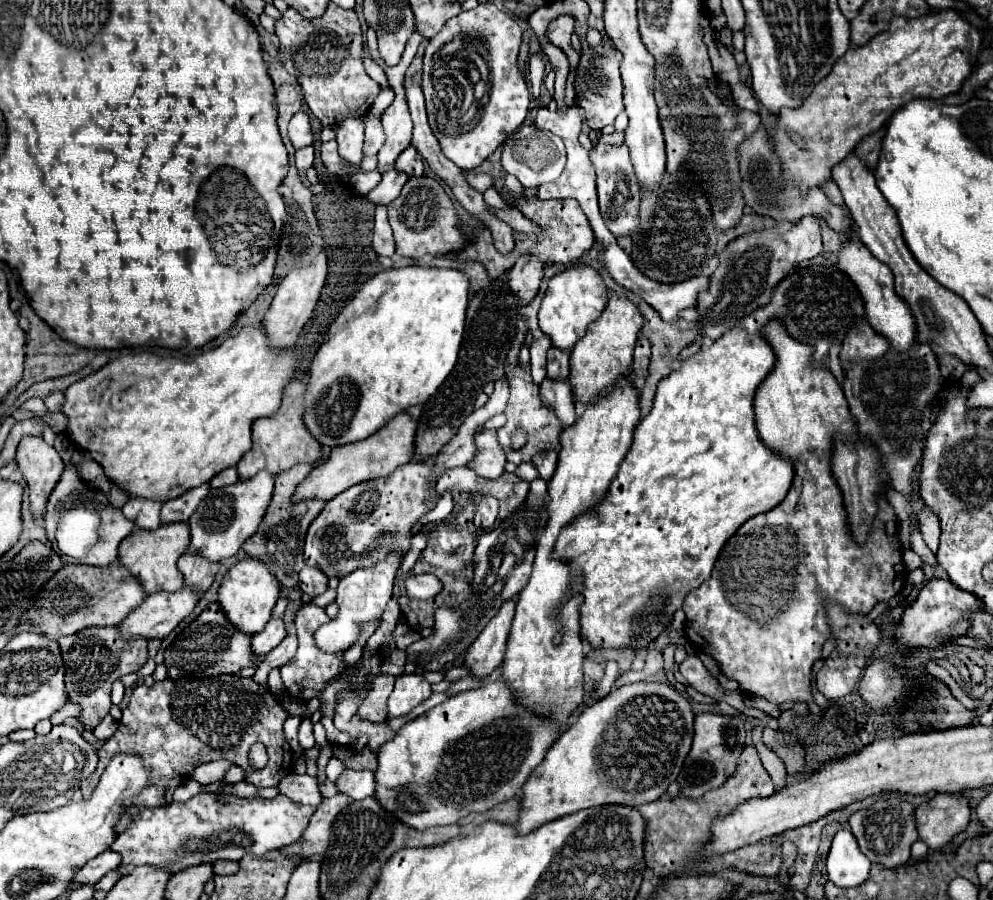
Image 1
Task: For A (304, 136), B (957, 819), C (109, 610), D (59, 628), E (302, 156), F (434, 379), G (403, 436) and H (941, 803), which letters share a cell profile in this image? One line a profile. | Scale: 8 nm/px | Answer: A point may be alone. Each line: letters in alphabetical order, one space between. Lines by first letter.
A
B H
C D
E
F
G

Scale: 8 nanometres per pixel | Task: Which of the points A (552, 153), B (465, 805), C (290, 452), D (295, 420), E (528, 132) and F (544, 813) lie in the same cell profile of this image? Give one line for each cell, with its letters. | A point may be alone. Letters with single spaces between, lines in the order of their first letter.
A E
B
C D
F

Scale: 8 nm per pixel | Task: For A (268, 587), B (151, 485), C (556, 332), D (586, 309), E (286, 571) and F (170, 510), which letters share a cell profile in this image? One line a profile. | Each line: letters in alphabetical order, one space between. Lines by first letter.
A
B
C D
E
F

